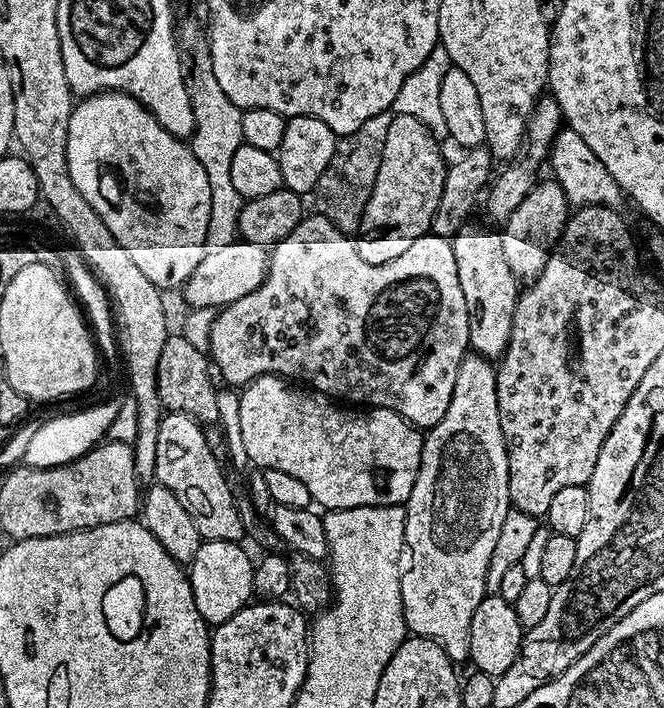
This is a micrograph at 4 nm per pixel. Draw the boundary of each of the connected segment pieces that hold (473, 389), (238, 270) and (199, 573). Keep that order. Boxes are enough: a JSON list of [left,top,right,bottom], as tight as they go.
[[400,354,510,662],[182,238,269,310],[188,540,255,626]]

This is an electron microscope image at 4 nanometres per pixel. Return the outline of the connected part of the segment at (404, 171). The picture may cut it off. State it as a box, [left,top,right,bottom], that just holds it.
[355,115,446,264]

